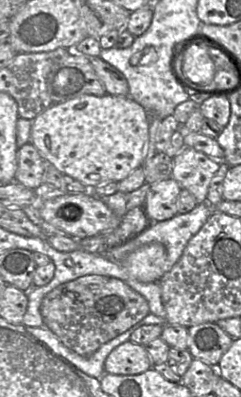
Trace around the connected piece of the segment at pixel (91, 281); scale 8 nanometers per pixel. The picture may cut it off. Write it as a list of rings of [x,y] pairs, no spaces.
[[[86,275],[60,284],[41,303],[43,327],[52,331],[64,346],[82,356],[92,355],[103,344],[130,329],[149,313],[148,302],[143,296],[121,280],[102,275]]]

